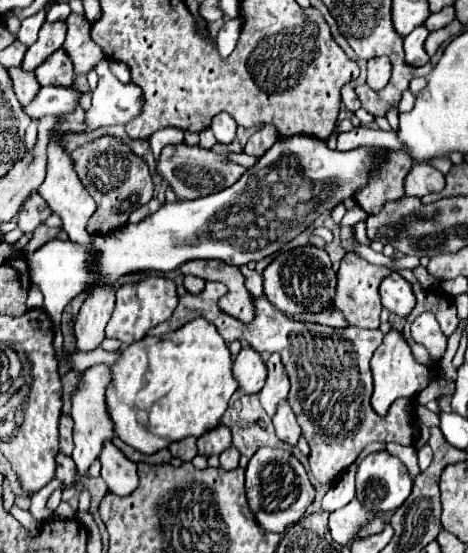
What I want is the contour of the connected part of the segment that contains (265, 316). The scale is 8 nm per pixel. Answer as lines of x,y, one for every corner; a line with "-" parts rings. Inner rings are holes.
207,281
205,289
199,295
183,295
179,299
179,305
175,309
175,313
171,315
169,321
157,325
155,329
149,331
149,335
163,335
167,331
175,331
181,325
203,317
209,323
213,323
219,331
219,335
231,343
231,341
247,341
253,349
257,349
259,353
263,351
277,351
281,353
283,365
287,369
289,381
291,381
291,391
287,395
287,401
297,417
297,423
303,431
303,437
307,439
311,453
309,453
309,467
313,477
321,483
321,485
333,485
335,479
347,471
347,467
357,459
357,455
363,451
365,445
369,445
371,441
381,441
381,443
399,443
399,445
413,445
413,435
415,435
415,417
409,413
409,407
415,403
417,395
411,397
401,397
397,399
389,413
385,417
379,417
375,413
375,409
371,407
371,395
373,395
373,375
371,375
371,355
377,349
377,345
381,345
383,333
379,329
361,329
361,327
325,327
325,325
317,325
317,323
301,323
301,321
293,321
289,319
285,313
281,313
279,309
275,309
265,297
257,299
255,305
255,319
245,325
241,321
237,321
235,317
223,313
219,309
219,299
227,293
227,287
223,283
215,283
215,281

